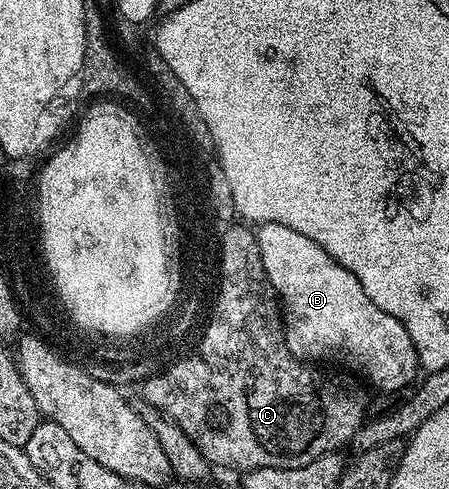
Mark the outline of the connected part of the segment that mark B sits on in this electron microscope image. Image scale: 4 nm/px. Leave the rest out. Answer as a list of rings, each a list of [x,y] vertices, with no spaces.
[[[281,221],[261,225],[255,234],[268,284],[282,306],[284,342],[293,357],[305,363],[337,361],[361,373],[376,391],[384,395],[396,395],[400,389],[417,380],[415,377],[420,369],[420,360],[410,339],[410,331],[406,331],[406,327],[402,327],[394,315],[386,315],[386,311],[382,311],[382,307],[378,307],[378,303],[374,303],[374,299],[362,291],[362,283],[358,283],[354,274],[343,269],[333,257],[326,255],[326,251],[322,251],[314,239],[306,239],[306,235],[286,227]]]

